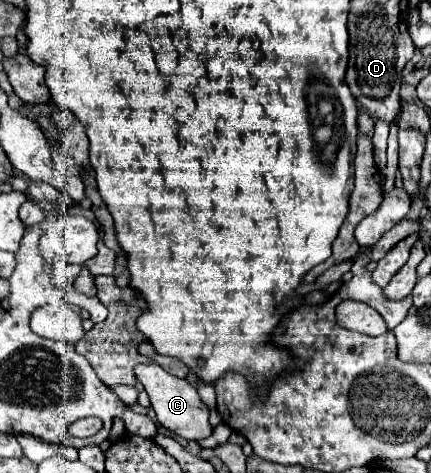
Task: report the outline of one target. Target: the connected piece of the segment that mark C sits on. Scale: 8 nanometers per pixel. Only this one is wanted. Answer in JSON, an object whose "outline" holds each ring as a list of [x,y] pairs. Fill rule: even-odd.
{"outline":[[[140,363],[134,367],[134,375],[138,383],[144,387],[144,391],[150,397],[150,407],[156,413],[156,419],[162,427],[166,427],[170,433],[176,433],[184,439],[204,439],[212,433],[212,427],[208,423],[208,407],[202,403],[196,387],[188,379],[180,379],[164,371],[158,363]]]}

